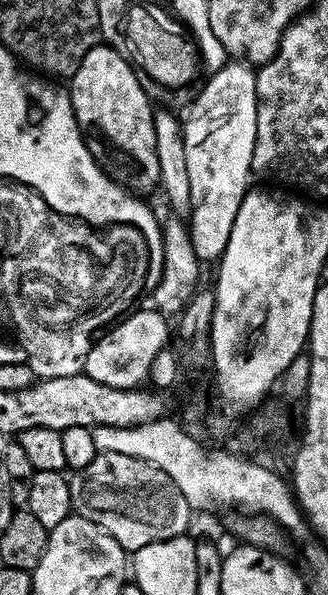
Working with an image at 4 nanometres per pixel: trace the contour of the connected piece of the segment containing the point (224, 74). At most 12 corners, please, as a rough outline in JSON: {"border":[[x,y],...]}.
{"border":[[231,59],[182,126],[188,227],[224,254],[251,187],[256,72]]}

